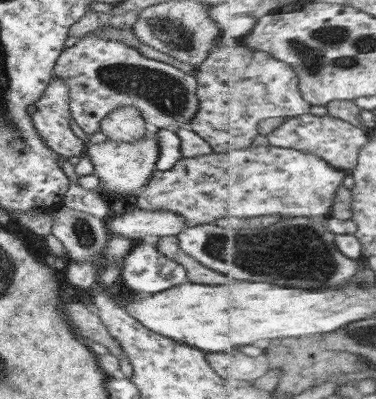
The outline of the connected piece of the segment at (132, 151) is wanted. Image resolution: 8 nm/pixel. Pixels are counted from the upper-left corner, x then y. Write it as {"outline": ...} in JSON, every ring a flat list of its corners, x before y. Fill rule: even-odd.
{"outline":[[150,128,147,135,134,143,106,140,103,143,87,144,83,155,93,161,93,174,100,180,99,191,101,193,131,195,148,181,148,177,156,170,155,163,160,155,160,147,155,139,155,130]]}

